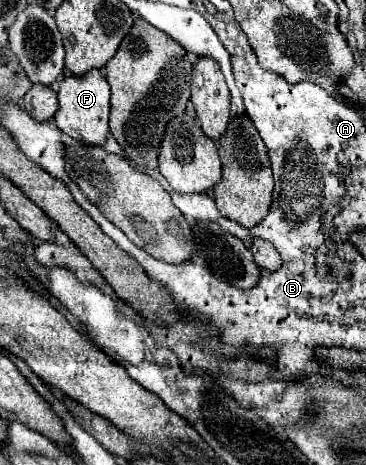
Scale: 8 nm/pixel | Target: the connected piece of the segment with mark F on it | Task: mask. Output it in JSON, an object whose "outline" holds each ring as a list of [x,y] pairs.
{"outline":[[[90,70],[88,76],[62,76],[58,82],[60,108],[54,116],[58,128],[70,138],[84,144],[102,144],[108,136],[108,114],[110,114],[110,86],[100,70]]]}

